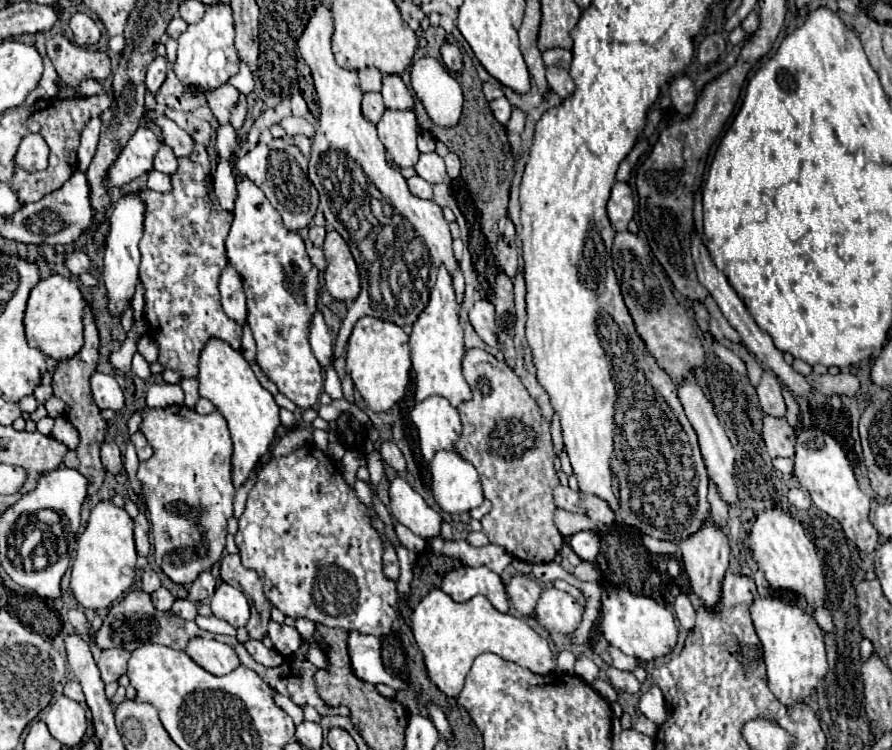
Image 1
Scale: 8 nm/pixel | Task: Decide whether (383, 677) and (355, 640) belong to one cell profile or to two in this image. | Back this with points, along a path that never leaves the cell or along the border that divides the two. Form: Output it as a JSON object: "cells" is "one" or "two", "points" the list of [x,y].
{"cells":"one","points":[[364,660]]}

